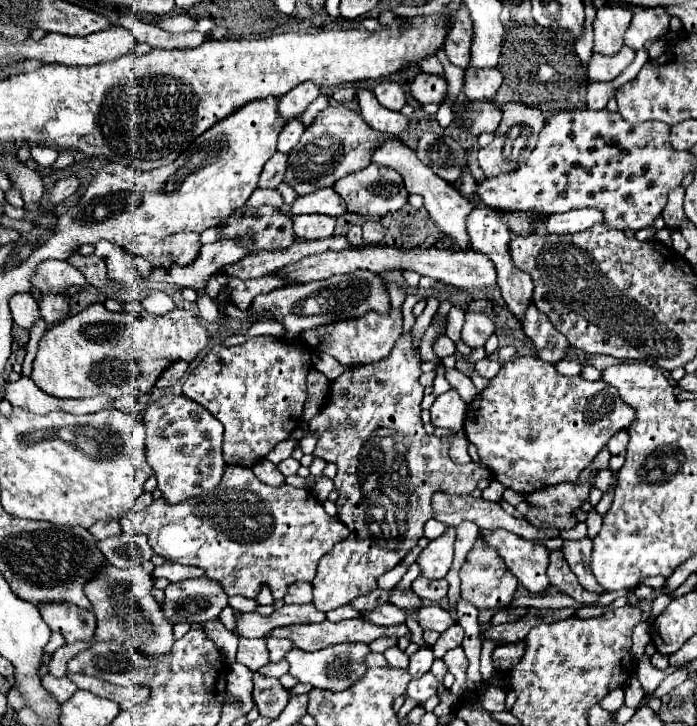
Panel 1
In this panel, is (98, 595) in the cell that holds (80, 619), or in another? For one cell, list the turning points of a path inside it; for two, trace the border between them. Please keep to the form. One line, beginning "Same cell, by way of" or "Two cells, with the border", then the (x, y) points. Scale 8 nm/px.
Two cells, with the border (67, 645), (75, 644), (76, 642), (88, 643), (92, 641), (97, 626), (97, 620), (93, 611)

